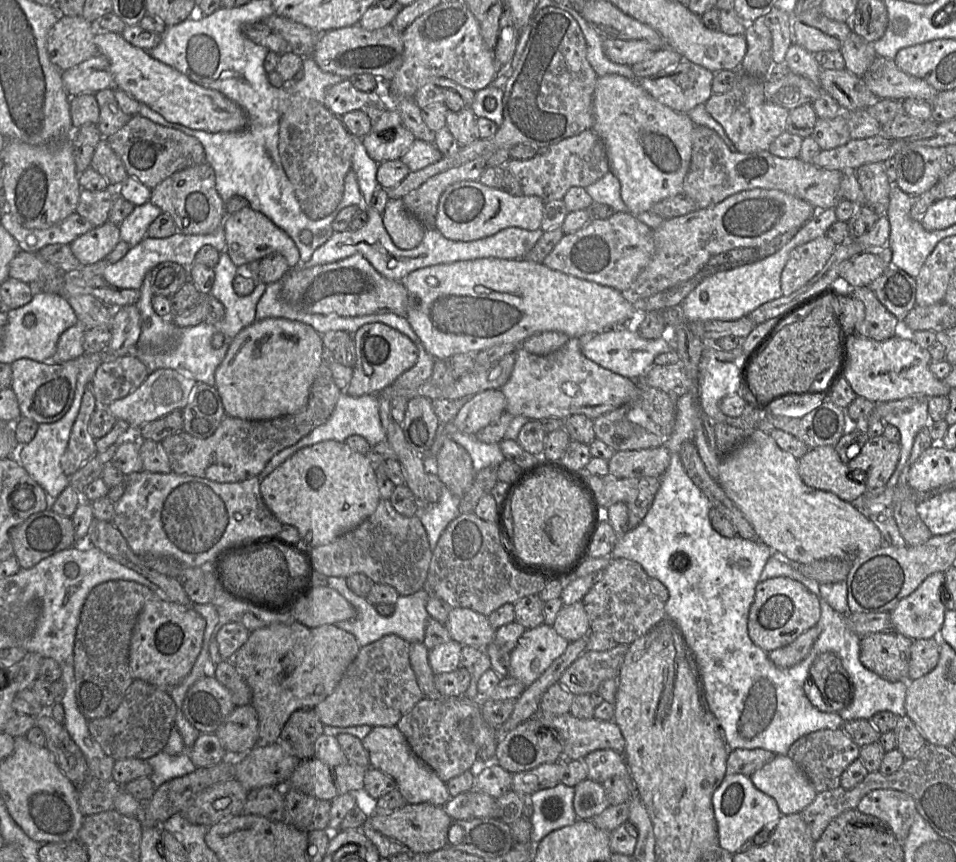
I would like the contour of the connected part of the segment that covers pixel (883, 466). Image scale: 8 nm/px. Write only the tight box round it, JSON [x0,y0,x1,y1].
[848,436,900,489]

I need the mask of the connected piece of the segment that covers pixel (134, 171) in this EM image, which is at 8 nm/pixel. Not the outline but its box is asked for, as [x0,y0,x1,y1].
[106,114,206,190]

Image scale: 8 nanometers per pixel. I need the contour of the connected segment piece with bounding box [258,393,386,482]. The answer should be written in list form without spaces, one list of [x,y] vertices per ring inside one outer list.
[[[342,393],[330,419],[325,424],[315,428],[310,434],[302,438],[295,445],[276,454],[258,475],[258,479],[261,482],[278,466],[302,448],[324,441],[337,441],[343,443],[352,435],[362,436],[371,446],[375,446],[382,441],[386,441],[386,432],[382,426],[379,413],[379,394],[352,397],[346,393]]]

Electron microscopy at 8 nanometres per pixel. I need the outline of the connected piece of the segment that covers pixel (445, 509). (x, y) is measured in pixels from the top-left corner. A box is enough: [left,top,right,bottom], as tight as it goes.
[417,483,460,550]

